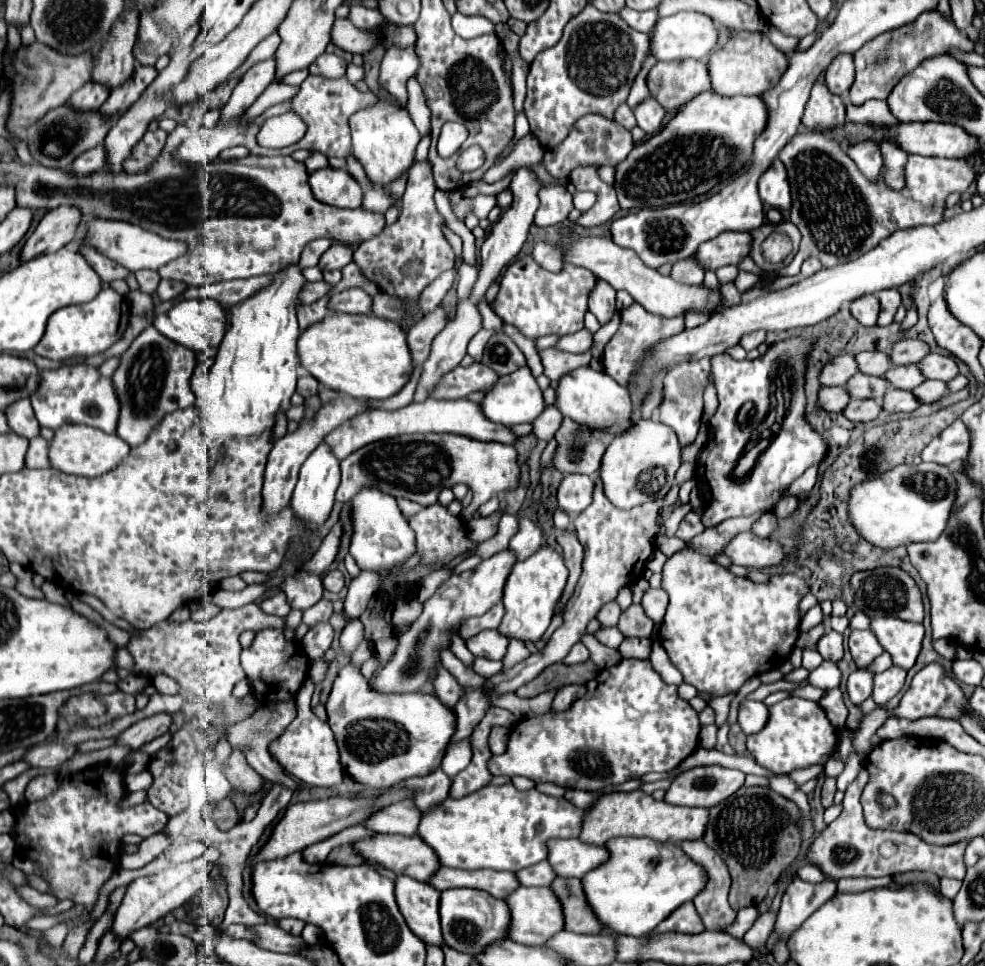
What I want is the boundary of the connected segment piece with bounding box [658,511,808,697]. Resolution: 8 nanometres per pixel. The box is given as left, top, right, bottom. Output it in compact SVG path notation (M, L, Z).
M760 511L751 517L734 517L722 521L722 525L704 529L698 537L690 539L682 551L668 557L662 569L662 589L670 595L670 605L658 629L658 641L668 651L670 661L684 675L686 683L716 697L738 691L750 677L782 665L794 649L800 633L798 603L808 593L808 585L800 577L772 575L768 583L754 583L750 579L736 577L730 569L724 569L714 561L714 557L722 553L738 531L750 530L752 524L766 512Z

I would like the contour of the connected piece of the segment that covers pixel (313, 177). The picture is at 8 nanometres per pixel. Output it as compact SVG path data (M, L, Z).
M318 169L310 173L310 187L314 197L326 205L346 209L362 205L362 189L346 169Z

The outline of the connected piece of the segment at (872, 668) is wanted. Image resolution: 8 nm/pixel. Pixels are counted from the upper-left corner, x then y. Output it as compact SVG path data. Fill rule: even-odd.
M884 651L872 665L868 665L868 671L870 673L880 673L880 671L884 671L886 667L890 667L892 665L892 659L890 659L890 655Z

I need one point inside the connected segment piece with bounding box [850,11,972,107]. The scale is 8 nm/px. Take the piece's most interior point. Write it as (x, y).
(881, 63)

